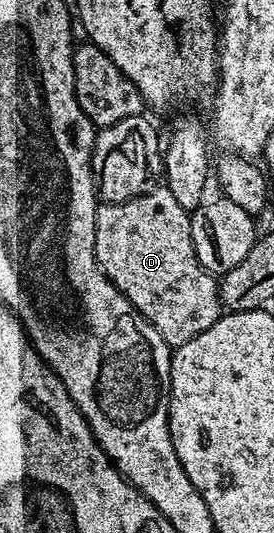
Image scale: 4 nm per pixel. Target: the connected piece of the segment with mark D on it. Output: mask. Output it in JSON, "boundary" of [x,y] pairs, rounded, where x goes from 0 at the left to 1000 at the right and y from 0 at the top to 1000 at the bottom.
{"boundary":[[[609,349],[544,351],[511,368],[474,371],[427,383],[350,385],[343,409],[343,454],[350,456],[350,488],[394,518],[394,527],[431,542],[522,593],[591,627],[613,651],[661,653],[693,634],[766,619],[781,604],[810,591],[803,568],[803,535],[777,512],[755,510],[723,492],[701,445],[701,409],[693,400],[620,364]]]}

